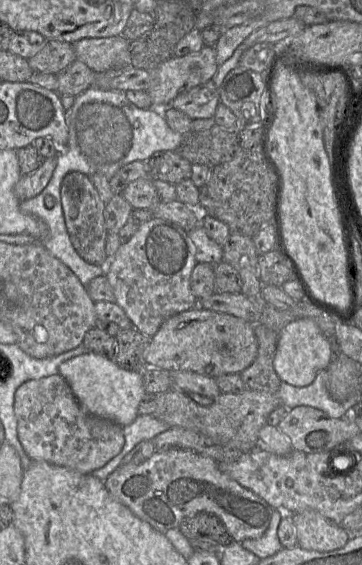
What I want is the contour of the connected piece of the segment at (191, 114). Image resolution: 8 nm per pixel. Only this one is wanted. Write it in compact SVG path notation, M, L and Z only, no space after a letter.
M213 80L200 84L188 92L175 97L170 107L173 107L192 120L213 118L220 103L219 92Z

